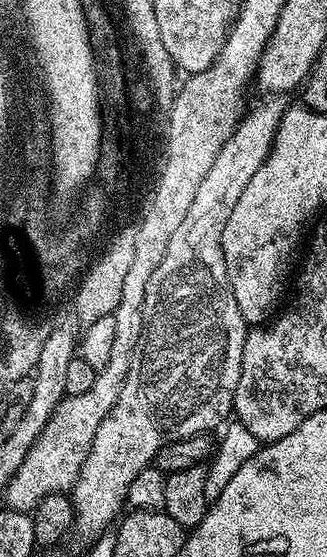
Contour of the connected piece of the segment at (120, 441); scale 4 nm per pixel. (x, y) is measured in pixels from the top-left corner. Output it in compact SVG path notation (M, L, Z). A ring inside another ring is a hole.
M264 93L259 97L261 99L256 108L253 111L251 108L241 118L234 133L222 145L218 157L214 157L214 165L210 165L206 177L202 177L202 185L198 185L194 201L190 201L190 209L186 209L182 225L178 225L174 237L170 237L170 245L166 245L166 257L162 257L162 265L158 265L150 281L146 281L146 297L142 305L144 328L134 349L130 373L126 373L126 385L122 393L118 393L114 409L110 409L102 425L98 425L90 453L70 492L76 514L74 527L84 535L99 537L109 530L108 526L112 522L112 526L117 522L126 507L130 481L134 481L142 469L150 466L167 443L188 435L211 432L211 427L219 428L224 410L229 410L242 369L244 338L250 327L245 323L242 309L238 309L238 301L234 301L234 293L230 289L222 253L222 229L226 229L226 221L230 221L230 213L234 213L234 205L238 205L242 189L250 185L250 177L254 177L254 173L258 173L264 164L278 125L290 106L289 96L284 93Z

